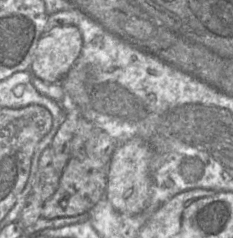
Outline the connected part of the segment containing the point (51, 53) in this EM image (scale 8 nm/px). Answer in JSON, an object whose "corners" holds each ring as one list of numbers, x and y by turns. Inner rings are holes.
{"corners":[[74,26,43,32,29,72,45,83,59,83,79,56,82,39]]}

